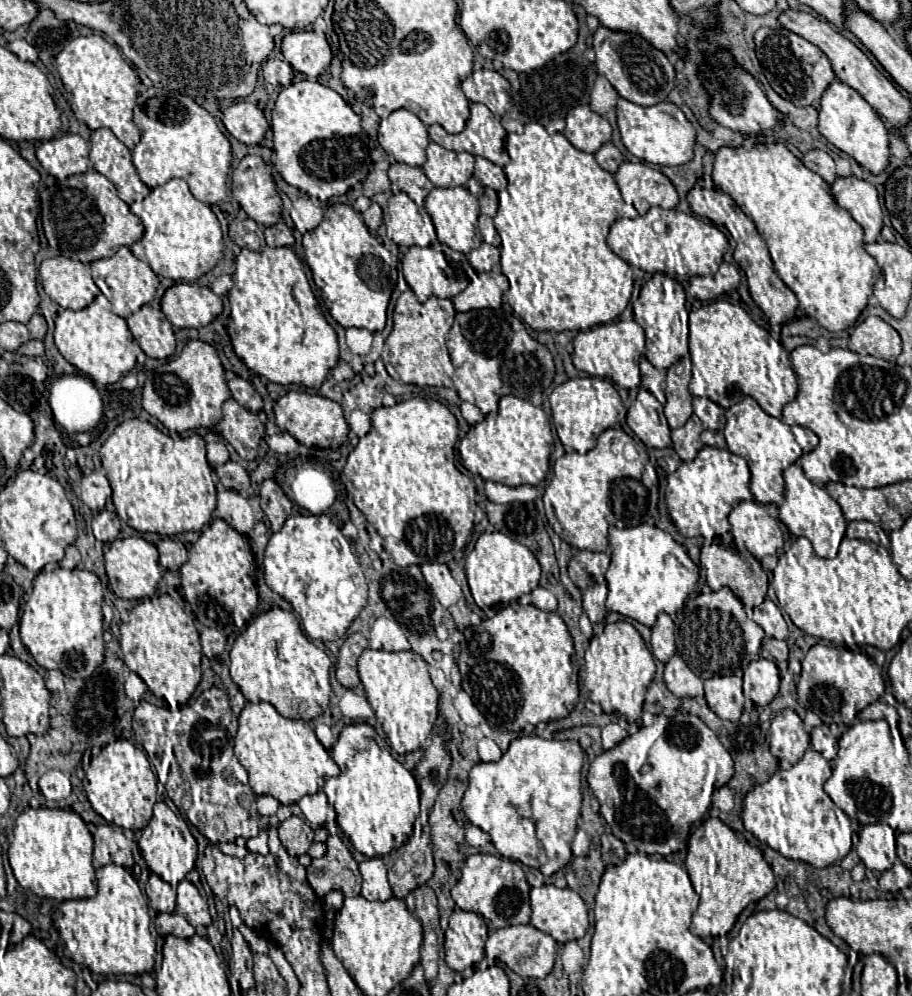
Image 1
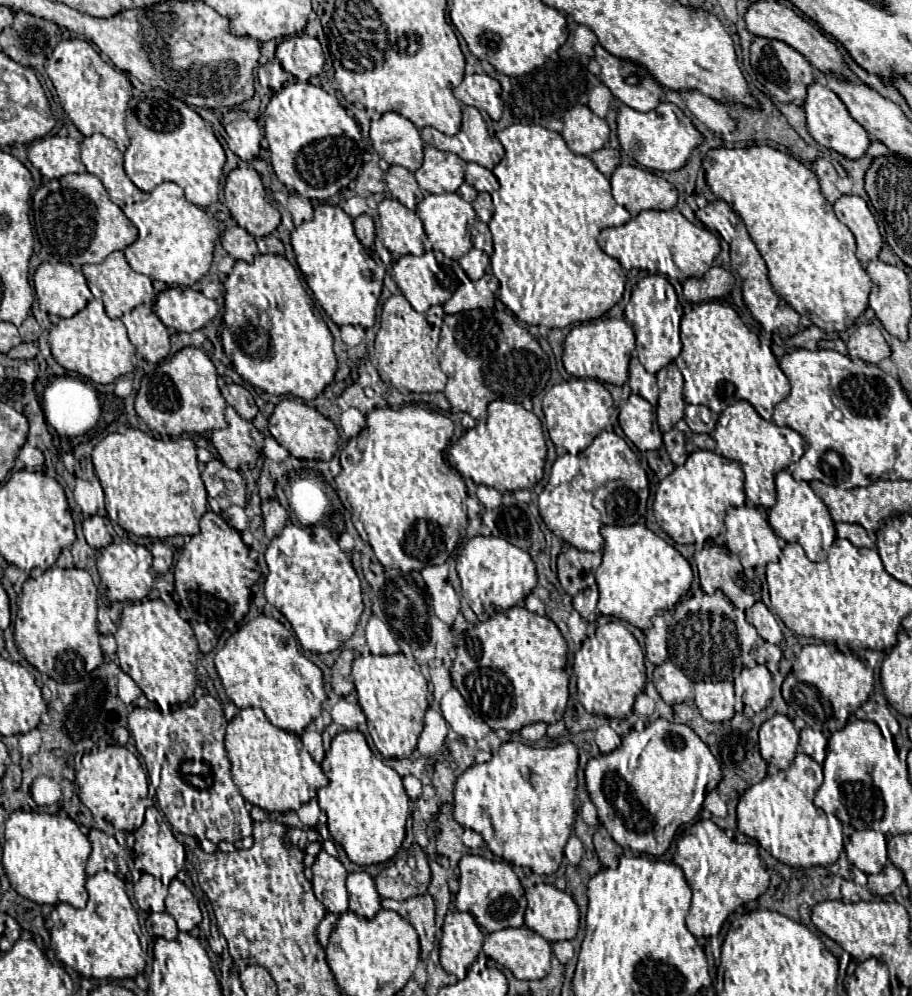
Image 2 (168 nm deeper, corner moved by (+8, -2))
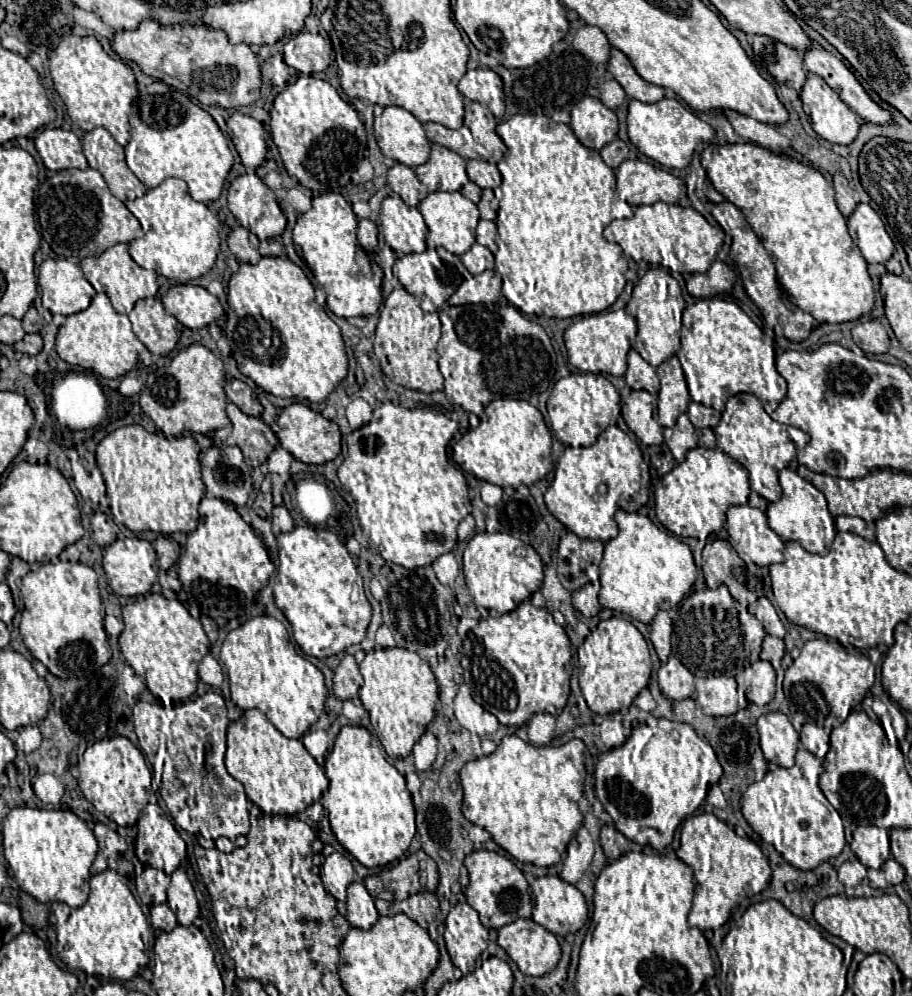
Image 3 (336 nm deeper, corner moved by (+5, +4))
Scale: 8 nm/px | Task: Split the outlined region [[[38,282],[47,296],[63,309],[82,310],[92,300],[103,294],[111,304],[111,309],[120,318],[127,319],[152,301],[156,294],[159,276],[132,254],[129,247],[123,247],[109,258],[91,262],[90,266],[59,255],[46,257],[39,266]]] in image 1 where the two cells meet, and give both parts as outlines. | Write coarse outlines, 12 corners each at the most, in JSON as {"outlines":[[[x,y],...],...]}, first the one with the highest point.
{"outlines":[[[129,247],[91,262],[94,283],[124,319],[151,302],[159,276]],[[59,255],[42,261],[38,282],[63,309],[101,294],[90,266]]]}

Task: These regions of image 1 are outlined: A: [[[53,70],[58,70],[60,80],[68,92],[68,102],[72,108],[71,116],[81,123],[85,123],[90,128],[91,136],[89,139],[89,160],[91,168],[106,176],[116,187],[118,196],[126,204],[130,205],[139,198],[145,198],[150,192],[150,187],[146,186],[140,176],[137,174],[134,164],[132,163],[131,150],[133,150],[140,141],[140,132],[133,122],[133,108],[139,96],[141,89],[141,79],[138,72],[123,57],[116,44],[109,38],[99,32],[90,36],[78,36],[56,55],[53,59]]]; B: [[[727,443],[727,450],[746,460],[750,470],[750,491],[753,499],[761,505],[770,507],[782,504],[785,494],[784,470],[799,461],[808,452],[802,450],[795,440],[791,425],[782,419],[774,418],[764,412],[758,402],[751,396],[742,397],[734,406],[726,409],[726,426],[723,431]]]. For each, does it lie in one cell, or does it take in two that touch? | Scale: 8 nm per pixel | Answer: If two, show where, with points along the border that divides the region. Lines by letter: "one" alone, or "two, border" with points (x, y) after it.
A: two, border (92, 131), (98, 127), (107, 127), (130, 151)
B: one

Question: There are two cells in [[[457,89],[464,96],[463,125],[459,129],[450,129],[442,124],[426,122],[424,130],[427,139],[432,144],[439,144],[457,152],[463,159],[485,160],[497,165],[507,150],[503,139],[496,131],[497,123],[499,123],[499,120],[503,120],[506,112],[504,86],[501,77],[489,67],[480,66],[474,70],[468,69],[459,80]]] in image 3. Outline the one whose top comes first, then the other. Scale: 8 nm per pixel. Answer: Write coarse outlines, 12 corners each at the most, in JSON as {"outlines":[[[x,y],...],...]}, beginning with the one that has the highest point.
{"outlines":[[[480,66],[457,84],[465,99],[486,106],[495,119],[506,112],[499,74]],[[464,98],[459,129],[426,122],[432,144],[497,165],[507,150],[499,120]]]}

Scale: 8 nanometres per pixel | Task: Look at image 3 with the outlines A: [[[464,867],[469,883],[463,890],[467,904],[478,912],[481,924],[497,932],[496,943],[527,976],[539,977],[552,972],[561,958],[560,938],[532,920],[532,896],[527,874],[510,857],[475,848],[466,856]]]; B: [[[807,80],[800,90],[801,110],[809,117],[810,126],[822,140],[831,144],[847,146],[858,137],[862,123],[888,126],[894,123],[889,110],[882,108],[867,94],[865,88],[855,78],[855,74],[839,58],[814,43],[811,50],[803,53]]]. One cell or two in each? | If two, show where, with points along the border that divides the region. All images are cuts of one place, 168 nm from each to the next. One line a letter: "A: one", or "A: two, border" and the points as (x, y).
A: two, border (531, 919), (520, 917), (502, 925), (496, 931)
B: two, border (808, 73), (816, 73), (862, 122)

